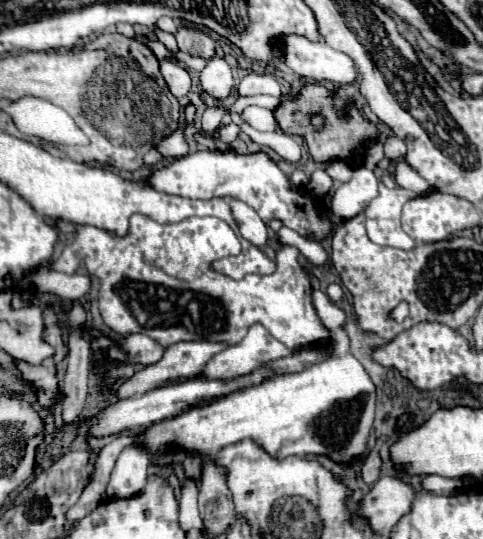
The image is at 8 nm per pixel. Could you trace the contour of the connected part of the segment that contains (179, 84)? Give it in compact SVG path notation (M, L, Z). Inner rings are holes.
M162 60L160 62L160 70L162 70L162 76L164 76L170 92L176 98L182 98L182 96L186 96L190 92L192 78L190 78L188 70L182 64L172 62L172 60Z

